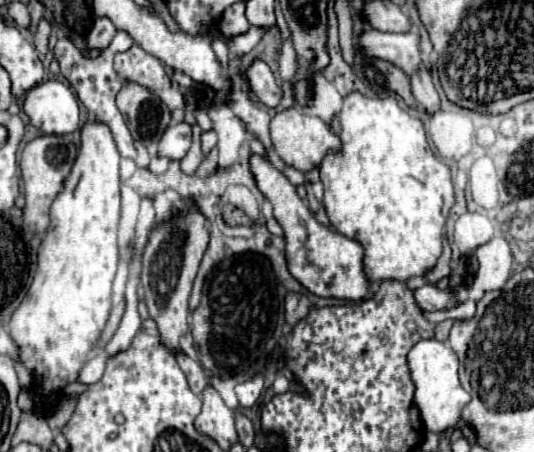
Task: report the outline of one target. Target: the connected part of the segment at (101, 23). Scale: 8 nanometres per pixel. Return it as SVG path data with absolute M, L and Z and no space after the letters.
M106 17L96 19L96 23L94 23L94 27L92 27L92 31L90 31L88 39L86 39L86 45L88 45L88 49L104 51L110 45L114 35L116 35L116 27L112 25L110 19L106 19Z

